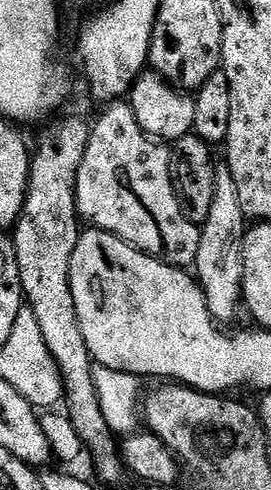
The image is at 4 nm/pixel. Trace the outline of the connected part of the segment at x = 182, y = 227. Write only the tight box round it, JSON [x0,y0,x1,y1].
[75,101,199,268]

